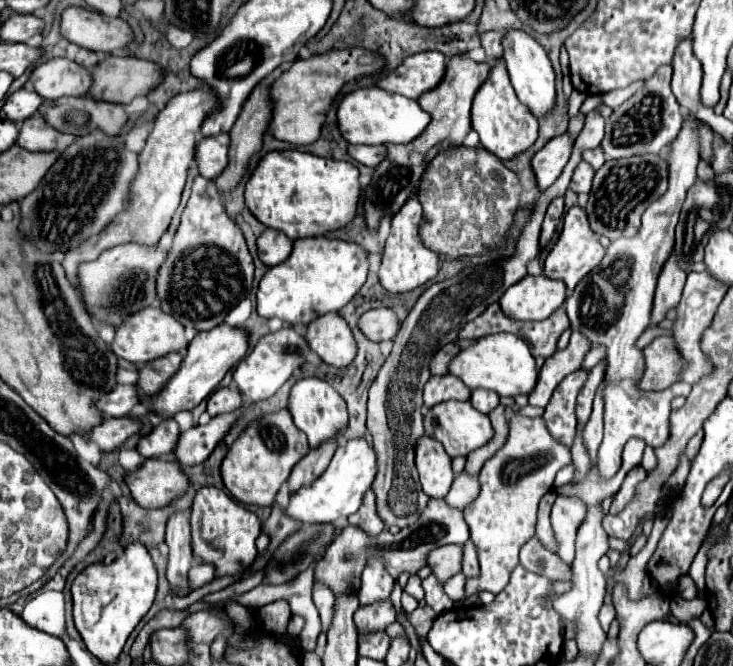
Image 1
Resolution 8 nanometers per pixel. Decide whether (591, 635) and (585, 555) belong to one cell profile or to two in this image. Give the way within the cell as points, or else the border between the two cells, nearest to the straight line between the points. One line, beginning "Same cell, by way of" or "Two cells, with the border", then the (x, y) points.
Same cell, by way of (589, 604), (591, 578)

